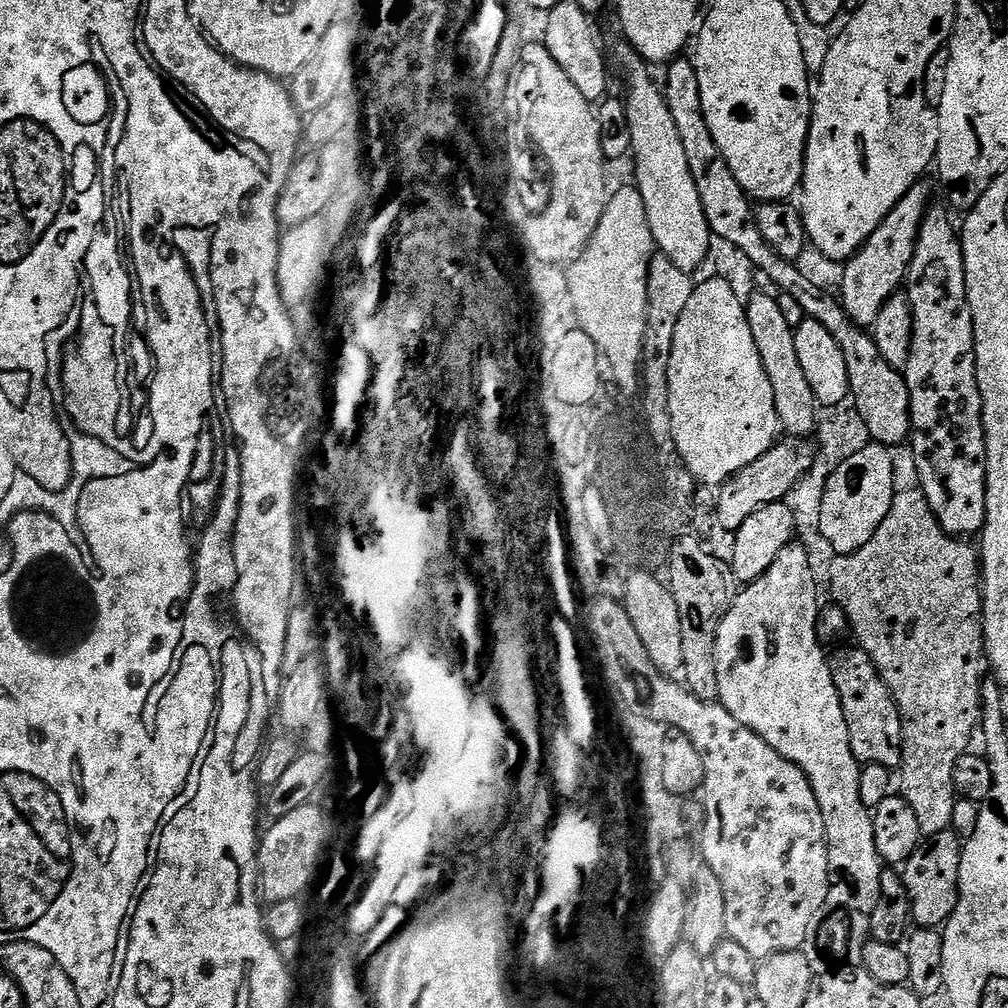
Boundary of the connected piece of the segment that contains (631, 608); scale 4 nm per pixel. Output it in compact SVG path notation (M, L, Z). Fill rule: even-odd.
M635 569L628 574L625 592L622 599L624 608L637 630L642 644L646 647L647 656L654 662L657 669L665 675L673 675L683 667L681 619L678 615L677 603L674 602L672 591L656 576L645 569Z

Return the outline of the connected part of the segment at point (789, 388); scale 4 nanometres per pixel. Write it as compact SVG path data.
M764 292L747 297L746 311L750 322L750 334L754 334L754 342L758 346L758 358L762 358L762 366L770 378L770 386L774 386L774 402L781 429L785 433L788 431L792 436L811 437L817 431L818 405L798 362L793 321L788 321L788 316L780 309L779 302Z

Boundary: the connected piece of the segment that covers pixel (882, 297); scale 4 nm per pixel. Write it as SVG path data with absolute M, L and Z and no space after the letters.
M918 182L896 203L894 210L886 214L878 230L870 234L860 251L843 265L838 299L841 308L857 326L872 326L884 304L897 295L899 288L896 287L905 283L908 267L914 258L916 239L929 207L928 192L923 188L923 183Z

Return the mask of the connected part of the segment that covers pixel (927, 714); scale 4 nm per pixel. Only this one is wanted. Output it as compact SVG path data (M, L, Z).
M919 490L913 492L897 491L894 502L890 506L890 514L878 526L874 538L862 546L862 550L851 552L849 556L837 556L831 567L830 580L827 587L832 590L832 596L837 600L839 611L844 613L844 617L850 625L851 635L856 635L855 643L863 648L866 654L874 662L874 666L879 670L884 685L890 690L894 698L896 708L900 711L900 721L902 722L902 738L904 739L904 759L898 769L898 788L904 800L914 810L918 818L921 837L927 838L939 832L949 831L952 827L952 815L955 804L958 801L956 787L954 786L954 766L958 758L962 758L969 751L968 743L972 740L972 732L977 731L980 722L980 690L982 687L982 569L978 559L978 552L971 543L963 539L949 536L940 528L940 523L936 521L936 515L930 510L926 502L924 493Z

